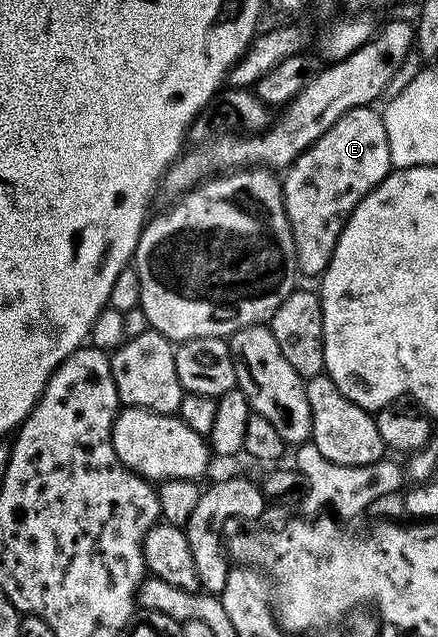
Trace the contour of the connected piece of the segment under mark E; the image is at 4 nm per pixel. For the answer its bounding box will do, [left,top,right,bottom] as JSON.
[281,106,394,279]

